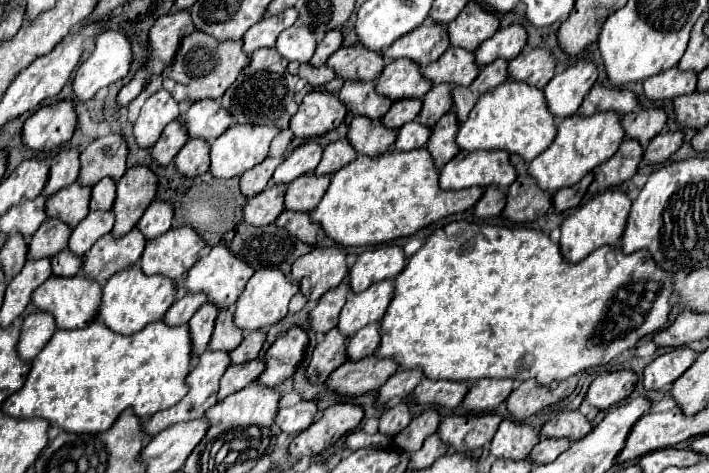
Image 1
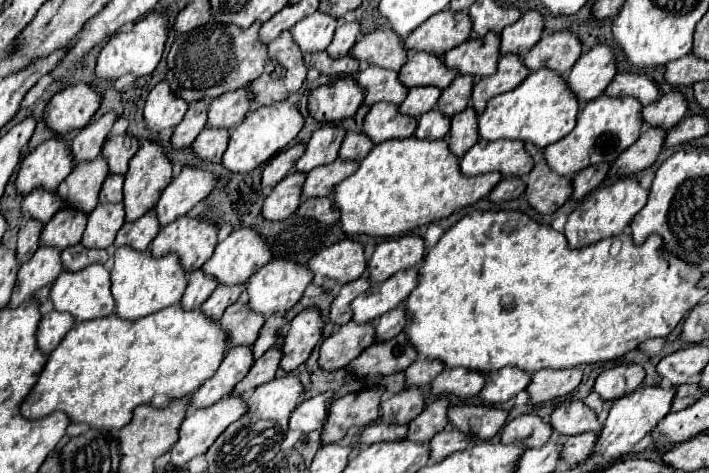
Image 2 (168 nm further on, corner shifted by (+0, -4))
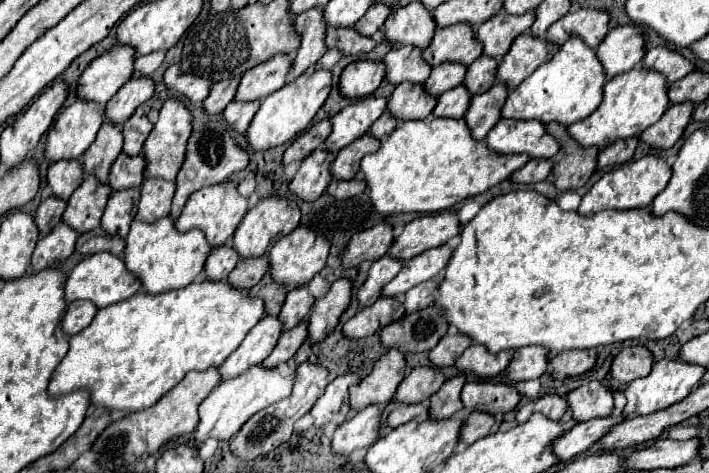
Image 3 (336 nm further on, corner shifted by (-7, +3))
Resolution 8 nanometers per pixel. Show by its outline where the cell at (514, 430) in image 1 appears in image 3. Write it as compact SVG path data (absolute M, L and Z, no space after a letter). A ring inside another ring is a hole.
M543 395L535 401L529 401L527 405L523 405L519 411L517 411L517 423L525 423L529 419L529 415L533 413L543 413L545 417L549 419L555 419L559 421L565 411L567 411L567 399L565 397L559 397L559 395Z

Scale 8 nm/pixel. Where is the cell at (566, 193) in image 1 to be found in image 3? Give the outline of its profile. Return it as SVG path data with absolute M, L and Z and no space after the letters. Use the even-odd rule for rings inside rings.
M631 137L631 139L617 139L617 143L611 143L609 147L601 149L599 153L599 169L605 169L605 167L613 167L613 165L619 165L619 163L625 163L633 157L635 149L639 145L639 137Z

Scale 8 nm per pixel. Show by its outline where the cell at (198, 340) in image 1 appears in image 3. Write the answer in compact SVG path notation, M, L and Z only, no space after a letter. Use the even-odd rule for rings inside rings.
M261 255L261 259L239 259L237 267L229 273L229 283L235 287L251 289L261 277L269 271L269 259L267 255Z

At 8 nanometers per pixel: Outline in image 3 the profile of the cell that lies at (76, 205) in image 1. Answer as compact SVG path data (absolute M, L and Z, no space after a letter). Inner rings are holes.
M105 121L97 133L97 139L83 155L85 173L93 173L99 177L99 181L107 181L109 167L115 161L115 157L123 149L123 131L121 125L113 125Z

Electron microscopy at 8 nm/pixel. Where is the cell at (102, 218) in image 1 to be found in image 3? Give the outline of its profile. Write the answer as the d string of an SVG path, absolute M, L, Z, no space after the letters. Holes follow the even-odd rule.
M125 189L125 191L115 191L105 207L101 227L109 235L119 235L127 237L129 225L135 217L139 203L139 189Z

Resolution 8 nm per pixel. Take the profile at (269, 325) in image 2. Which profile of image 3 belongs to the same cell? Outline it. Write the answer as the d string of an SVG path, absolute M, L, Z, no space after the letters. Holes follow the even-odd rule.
M295 287L287 293L287 299L283 303L283 309L281 309L281 319L283 319L283 327L289 329L289 327L295 327L301 319L305 319L311 311L315 303L315 297L309 293L307 287Z

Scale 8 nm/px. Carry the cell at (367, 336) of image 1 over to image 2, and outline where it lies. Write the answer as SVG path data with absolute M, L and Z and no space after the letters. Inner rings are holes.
M400 304L398 308L386 312L384 316L380 316L376 320L376 342L386 342L390 338L394 338L398 332L402 332L406 324L406 314L404 314L404 304Z

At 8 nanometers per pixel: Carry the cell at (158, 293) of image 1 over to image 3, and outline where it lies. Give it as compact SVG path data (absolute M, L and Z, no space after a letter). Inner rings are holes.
M167 215L157 219L155 223L145 221L133 221L131 231L127 235L127 247L125 247L125 265L127 269L141 281L145 293L165 293L173 289L187 287L195 281L195 277L203 271L205 259L211 253L211 247L205 239L205 233L199 229L193 231L177 231L175 217Z

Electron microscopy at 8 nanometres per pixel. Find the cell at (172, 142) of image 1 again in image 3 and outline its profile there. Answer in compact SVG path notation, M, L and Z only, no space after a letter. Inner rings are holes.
M231 77L231 79L225 79L225 81L219 81L213 85L209 97L203 101L203 107L209 115L215 115L215 113L221 113L229 101L235 99L235 93L237 93L237 87L239 87L239 77Z

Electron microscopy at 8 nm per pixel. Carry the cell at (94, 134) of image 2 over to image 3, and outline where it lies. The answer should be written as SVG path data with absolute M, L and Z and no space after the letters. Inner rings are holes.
M133 77L105 105L105 117L111 123L125 123L141 103L153 97L153 93L155 81L151 77Z

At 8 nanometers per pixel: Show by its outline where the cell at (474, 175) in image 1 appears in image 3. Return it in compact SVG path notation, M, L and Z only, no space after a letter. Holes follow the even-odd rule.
M501 119L489 131L487 145L503 155L527 153L535 159L551 159L559 151L557 139L553 139L541 123L513 123L513 119Z

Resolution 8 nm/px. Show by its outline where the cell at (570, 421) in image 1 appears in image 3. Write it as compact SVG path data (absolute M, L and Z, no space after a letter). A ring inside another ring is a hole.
M599 381L577 387L567 395L567 401L573 411L573 419L577 421L607 417L613 411L613 391Z

